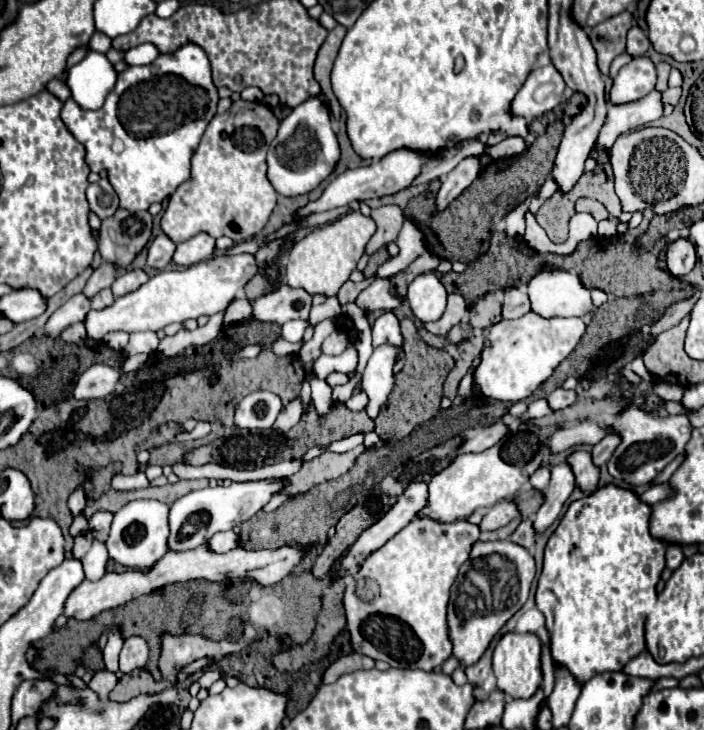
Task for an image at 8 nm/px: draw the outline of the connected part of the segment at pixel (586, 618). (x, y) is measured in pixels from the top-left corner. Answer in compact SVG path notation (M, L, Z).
M606 483L570 503L546 545L536 607L546 617L554 661L572 671L578 683L588 681L596 673L620 671L628 659L636 657L646 647L644 621L656 603L656 583L666 567L666 543L650 533L650 517L652 507L646 505L636 491Z

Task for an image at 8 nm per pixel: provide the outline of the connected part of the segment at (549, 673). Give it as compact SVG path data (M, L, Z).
M542 644L541 666L543 673L542 686L544 699L540 704L540 709L546 703L549 695L552 693L554 688L554 667L552 663L552 658L549 649L544 644Z

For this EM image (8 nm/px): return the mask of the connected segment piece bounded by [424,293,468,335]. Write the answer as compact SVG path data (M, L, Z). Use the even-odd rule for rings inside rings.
M452 293L452 295L448 295L446 313L444 313L438 321L426 323L424 327L426 327L430 333L434 333L434 335L446 335L454 325L458 325L458 323L462 321L462 317L466 315L466 311L468 311L468 305L466 305L464 297Z

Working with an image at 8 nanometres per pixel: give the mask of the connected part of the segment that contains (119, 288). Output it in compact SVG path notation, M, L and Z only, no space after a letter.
M130 269L124 271L116 281L114 281L114 297L126 295L130 291L136 291L140 285L144 285L150 277L142 269Z

